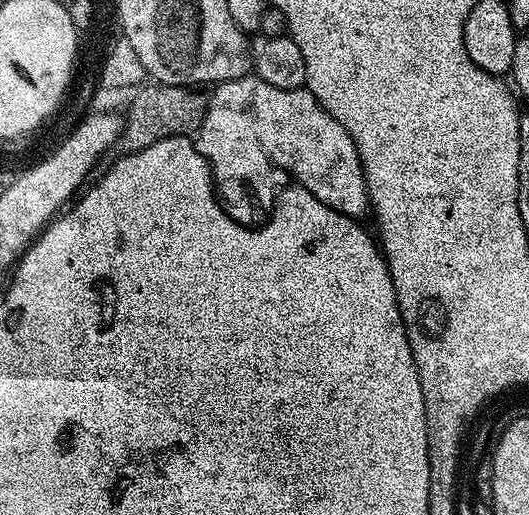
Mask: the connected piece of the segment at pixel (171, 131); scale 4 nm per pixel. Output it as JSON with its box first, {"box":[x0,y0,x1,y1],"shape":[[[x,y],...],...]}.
{"box":[114,83,208,155],"shape":[[[150,83],[139,88],[134,95],[130,110],[124,113],[122,134],[118,136],[118,141],[114,144],[115,154],[125,155],[144,151],[144,147],[152,147],[152,143],[160,143],[160,139],[190,137],[197,134],[198,129],[204,123],[208,97],[205,92],[197,88],[188,85]]]}

